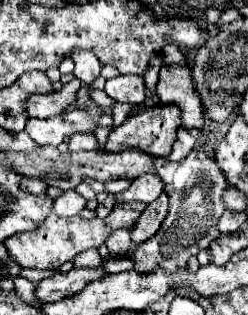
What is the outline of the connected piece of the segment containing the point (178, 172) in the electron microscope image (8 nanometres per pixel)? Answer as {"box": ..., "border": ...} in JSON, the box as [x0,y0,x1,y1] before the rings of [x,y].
{"box":[131,150,229,272],"border":[[[191,150],[183,162],[163,162],[163,158],[157,158],[155,168],[165,182],[165,192],[169,196],[169,214],[163,220],[159,232],[143,242],[143,246],[139,246],[139,250],[135,250],[135,254],[131,256],[135,260],[137,272],[149,272],[157,266],[163,266],[167,270],[187,266],[191,256],[195,256],[201,248],[207,248],[221,236],[217,222],[227,210],[227,206],[223,204],[223,194],[229,182],[217,160],[207,156],[205,152]]]}

